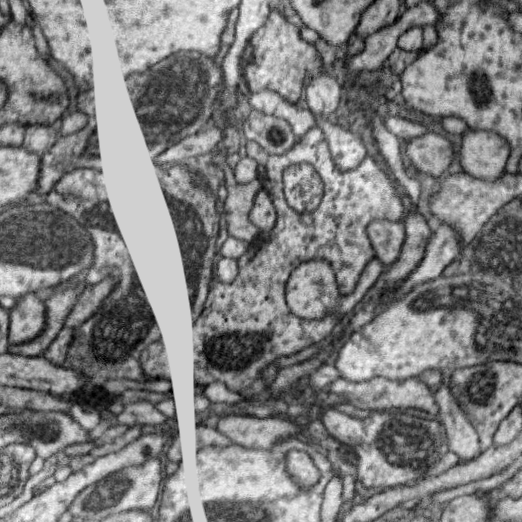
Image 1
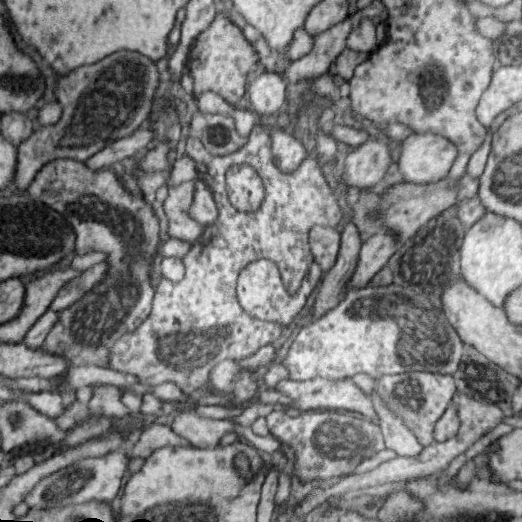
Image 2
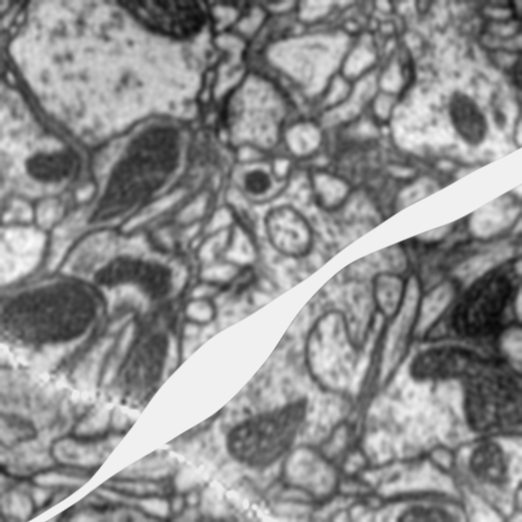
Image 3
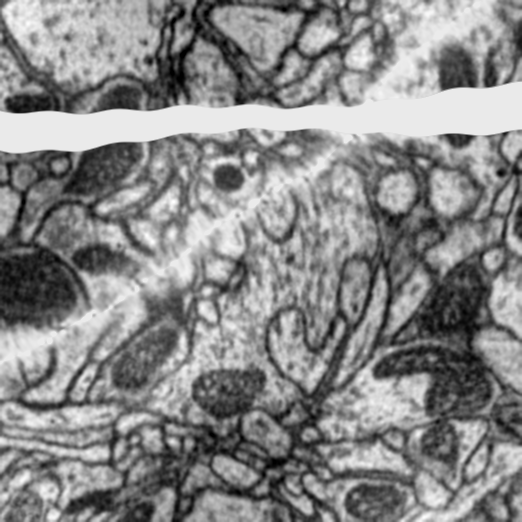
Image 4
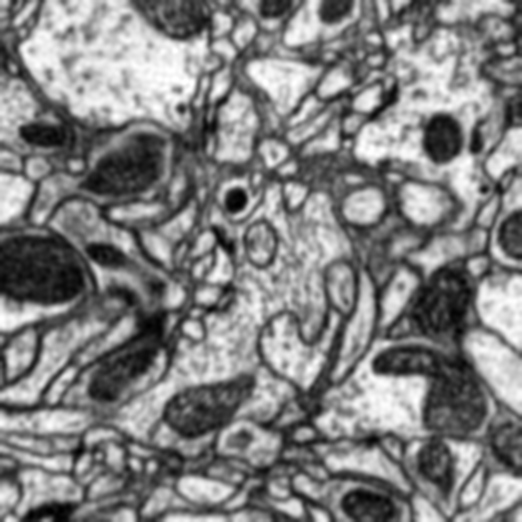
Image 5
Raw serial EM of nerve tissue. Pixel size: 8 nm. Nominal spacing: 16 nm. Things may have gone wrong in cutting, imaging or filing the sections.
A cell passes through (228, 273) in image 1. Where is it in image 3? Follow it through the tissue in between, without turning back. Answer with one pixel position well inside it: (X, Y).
(198, 309)

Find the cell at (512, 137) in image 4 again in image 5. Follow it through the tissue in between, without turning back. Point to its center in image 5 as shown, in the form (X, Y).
(521, 141)

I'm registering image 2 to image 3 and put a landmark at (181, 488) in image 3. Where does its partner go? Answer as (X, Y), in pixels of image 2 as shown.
(74, 385)

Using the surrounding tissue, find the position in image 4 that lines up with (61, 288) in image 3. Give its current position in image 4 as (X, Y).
(37, 261)

